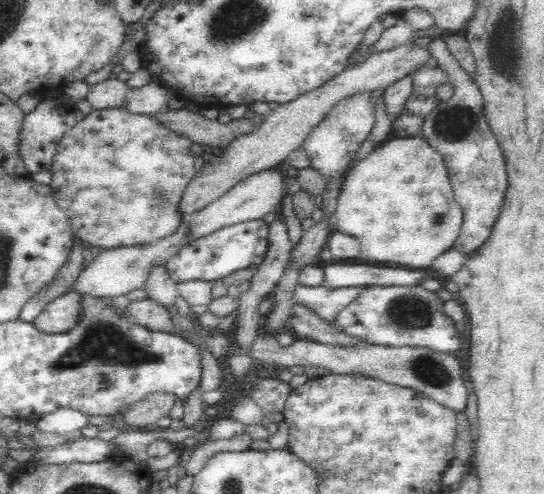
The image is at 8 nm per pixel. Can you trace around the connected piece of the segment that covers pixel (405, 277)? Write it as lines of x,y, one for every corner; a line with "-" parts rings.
332,261
322,270
324,271
324,280
320,286
328,290
385,285
416,286
427,278
427,272
423,269
385,268
385,266

